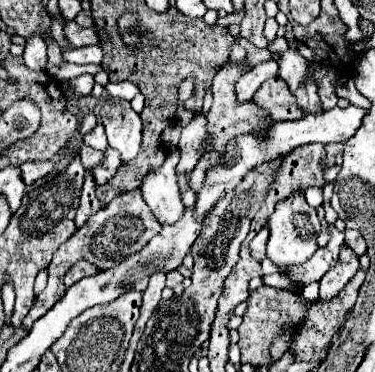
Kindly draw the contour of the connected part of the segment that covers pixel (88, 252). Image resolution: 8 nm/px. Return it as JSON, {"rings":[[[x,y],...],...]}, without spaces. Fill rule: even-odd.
{"rings":[[[139,191],[117,195],[107,207],[99,209],[91,219],[87,219],[87,223],[81,229],[77,229],[77,233],[67,243],[63,243],[63,247],[59,247],[59,251],[53,255],[53,261],[47,267],[49,271],[47,287],[35,297],[31,311],[23,319],[23,325],[31,329],[33,323],[39,317],[43,317],[65,295],[67,288],[63,285],[63,277],[71,265],[85,259],[97,265],[99,271],[111,269],[115,267],[115,263],[119,263],[119,259],[125,259],[127,255],[133,255],[135,251],[139,251],[143,243],[147,243],[155,233],[159,233],[159,227],[161,227],[159,221],[155,219],[155,215],[151,215],[151,209],[143,203],[143,197],[139,195]]]}

